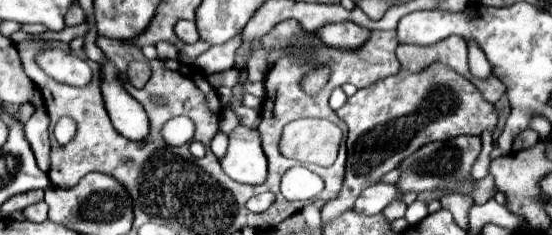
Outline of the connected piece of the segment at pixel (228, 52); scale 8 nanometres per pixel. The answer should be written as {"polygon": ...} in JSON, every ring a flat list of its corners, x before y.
{"polygon":[[239,33,239,37,233,37,231,41,227,41,223,45,213,45,209,51,205,51,203,55,199,55,195,59,195,67,201,69,205,75,231,69,235,63,235,51,241,47,241,43,243,43,243,39]]}

